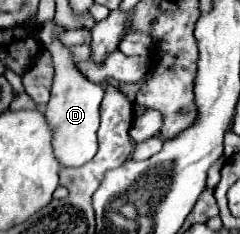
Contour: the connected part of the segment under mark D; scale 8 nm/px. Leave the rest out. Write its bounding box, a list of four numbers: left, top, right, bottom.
[46,23,104,167]

